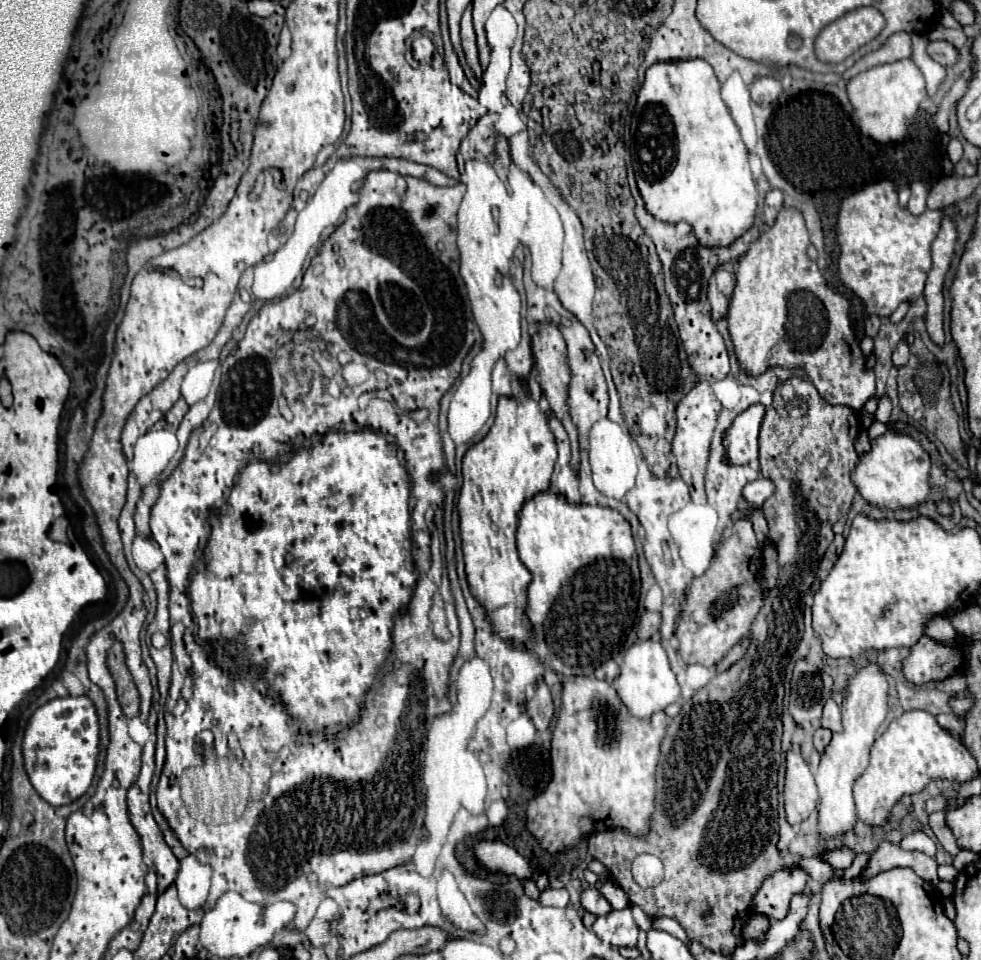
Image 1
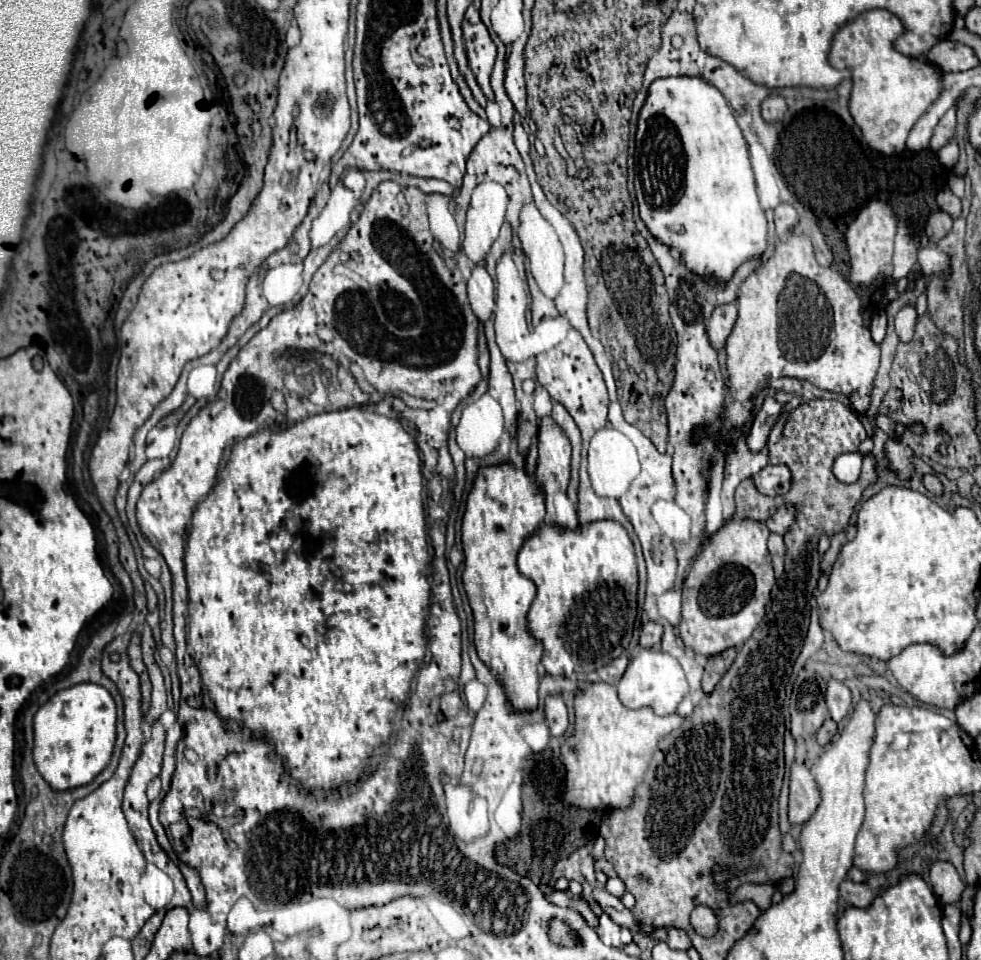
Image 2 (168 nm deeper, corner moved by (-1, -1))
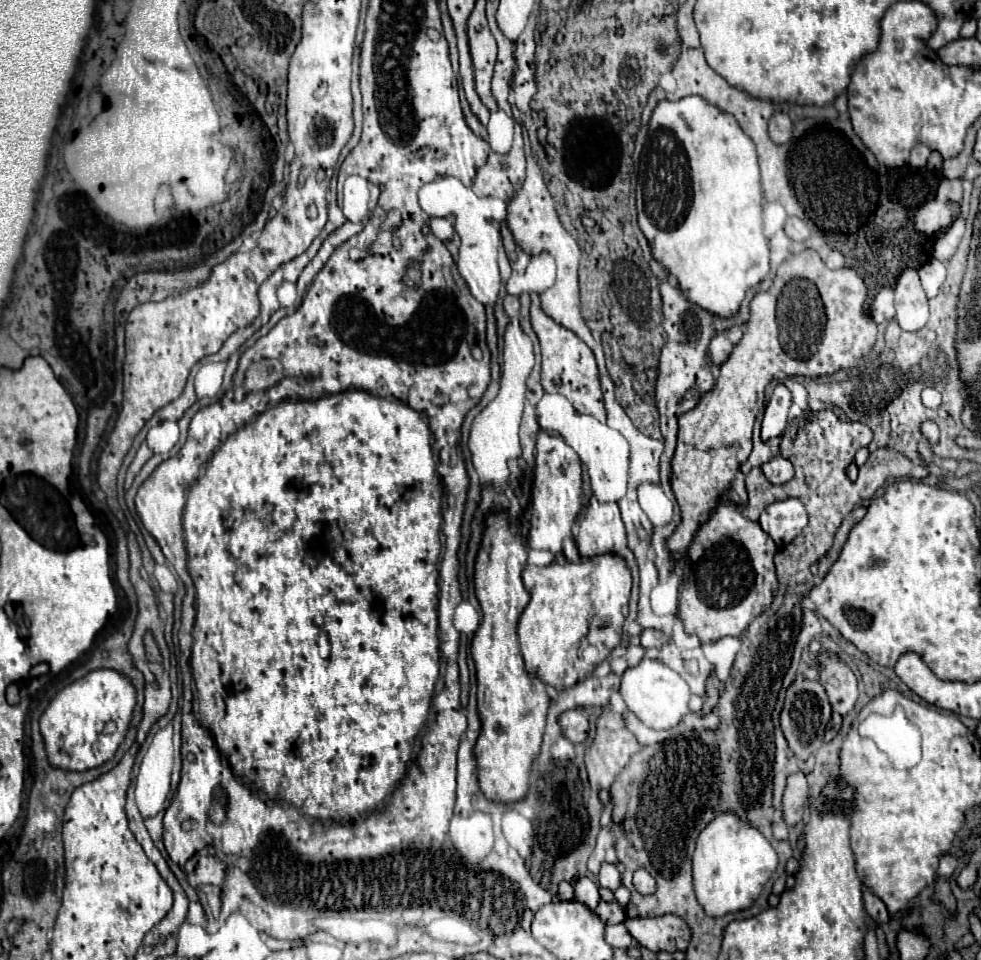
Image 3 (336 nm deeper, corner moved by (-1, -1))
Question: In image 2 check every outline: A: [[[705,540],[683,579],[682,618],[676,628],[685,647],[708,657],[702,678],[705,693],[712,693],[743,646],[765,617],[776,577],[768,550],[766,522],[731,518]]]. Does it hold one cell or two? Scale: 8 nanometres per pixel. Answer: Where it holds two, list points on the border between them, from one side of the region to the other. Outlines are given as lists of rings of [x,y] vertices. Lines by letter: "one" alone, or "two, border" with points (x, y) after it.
A: two, border (738, 649), (735, 646), (729, 647), (708, 658)

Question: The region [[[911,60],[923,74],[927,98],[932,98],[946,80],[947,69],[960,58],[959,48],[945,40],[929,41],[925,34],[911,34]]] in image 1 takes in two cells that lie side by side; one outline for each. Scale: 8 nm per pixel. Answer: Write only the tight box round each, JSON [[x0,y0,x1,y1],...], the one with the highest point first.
[[911,34,948,99],[927,40,960,68]]

